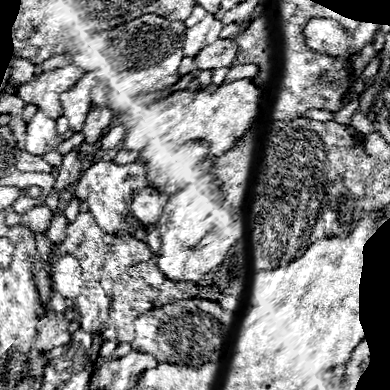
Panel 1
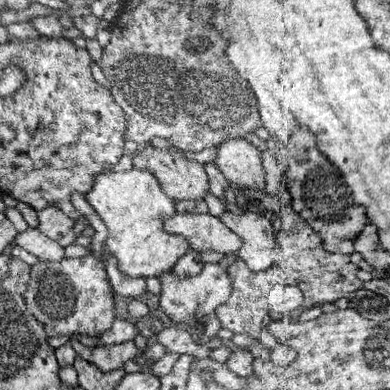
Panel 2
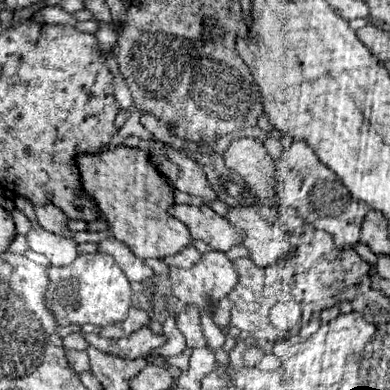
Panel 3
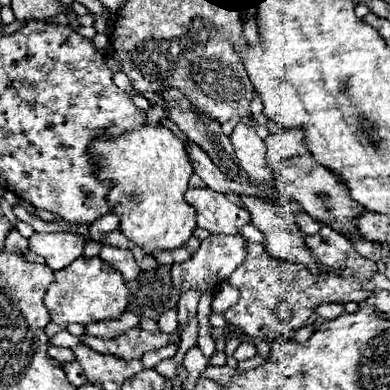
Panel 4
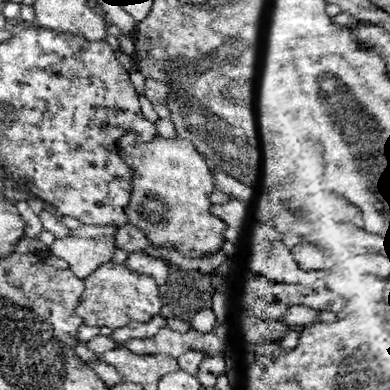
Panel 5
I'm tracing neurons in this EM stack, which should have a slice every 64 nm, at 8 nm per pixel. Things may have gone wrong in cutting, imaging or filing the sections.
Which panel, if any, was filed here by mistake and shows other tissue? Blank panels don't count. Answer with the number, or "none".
none

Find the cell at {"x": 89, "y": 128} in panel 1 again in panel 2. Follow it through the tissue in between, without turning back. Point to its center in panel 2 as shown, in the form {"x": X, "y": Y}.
{"x": 121, "y": 331}

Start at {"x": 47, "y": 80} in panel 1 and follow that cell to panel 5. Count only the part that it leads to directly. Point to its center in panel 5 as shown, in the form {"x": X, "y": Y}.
{"x": 145, "y": 370}

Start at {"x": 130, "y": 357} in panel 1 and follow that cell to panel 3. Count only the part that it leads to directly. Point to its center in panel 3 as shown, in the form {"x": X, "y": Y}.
{"x": 375, "y": 230}

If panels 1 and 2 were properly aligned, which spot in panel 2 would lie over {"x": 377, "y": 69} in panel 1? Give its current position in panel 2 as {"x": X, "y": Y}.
{"x": 35, "y": 16}

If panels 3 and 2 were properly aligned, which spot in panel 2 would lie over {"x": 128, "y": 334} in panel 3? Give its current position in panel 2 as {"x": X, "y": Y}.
{"x": 112, "y": 343}

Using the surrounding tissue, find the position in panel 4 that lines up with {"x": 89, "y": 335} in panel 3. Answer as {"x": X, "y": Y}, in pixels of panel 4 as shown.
{"x": 80, "y": 338}

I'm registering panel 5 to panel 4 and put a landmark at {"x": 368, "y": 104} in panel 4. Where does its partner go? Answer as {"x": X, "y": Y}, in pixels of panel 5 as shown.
{"x": 353, "y": 98}

